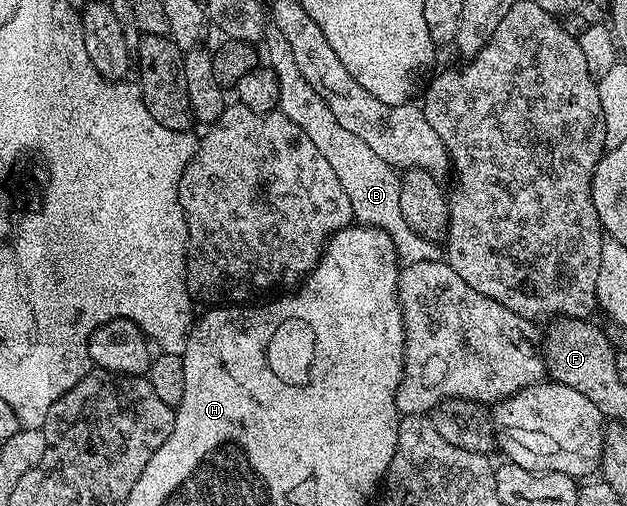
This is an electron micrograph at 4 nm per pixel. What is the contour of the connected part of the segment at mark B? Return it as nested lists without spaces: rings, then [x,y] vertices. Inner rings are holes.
[[[269,34],[264,37],[263,44],[269,47],[268,67],[279,78],[280,112],[291,118],[295,126],[302,128],[311,138],[311,142],[319,146],[323,158],[331,162],[331,170],[335,170],[339,186],[343,186],[343,190],[347,190],[347,198],[351,198],[354,221],[366,228],[383,230],[387,238],[391,238],[398,261],[402,265],[442,259],[442,249],[434,241],[415,234],[407,218],[403,218],[403,209],[399,206],[401,177],[398,169],[379,158],[362,139],[339,126],[321,95],[309,85],[307,78],[299,70],[299,62],[295,62],[295,54],[291,52],[291,46],[287,46],[287,38],[280,34]]]

